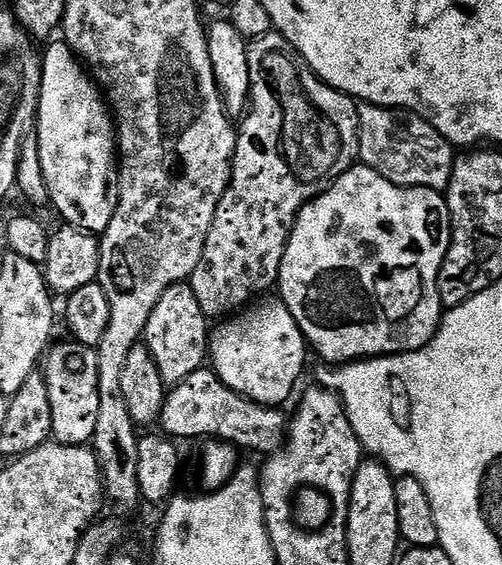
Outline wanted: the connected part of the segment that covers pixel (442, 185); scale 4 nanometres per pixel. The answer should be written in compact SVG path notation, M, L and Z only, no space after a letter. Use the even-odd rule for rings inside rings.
M359 103L359 158L362 166L381 173L398 187L424 187L440 193L446 192L456 148L441 137L429 121L411 111L399 111L396 107L382 107L372 103Z

